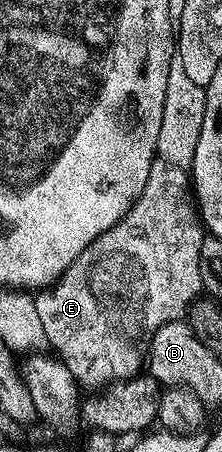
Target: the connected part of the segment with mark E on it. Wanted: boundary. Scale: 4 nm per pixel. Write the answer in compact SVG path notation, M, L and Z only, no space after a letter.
M160 158L154 159L151 166L151 174L147 174L147 182L143 186L143 190L139 194L137 201L127 210L127 214L123 214L123 218L119 222L115 222L115 226L111 226L111 230L99 234L99 238L95 238L95 242L91 246L87 246L67 266L65 272L61 273L61 277L57 279L56 284L36 293L35 299L37 309L39 310L39 318L43 322L43 334L47 334L49 348L65 363L67 370L71 370L71 374L78 385L85 387L86 384L86 389L97 390L102 386L108 386L114 382L132 380L134 376L142 371L143 361L147 356L147 341L152 332L167 322L182 319L188 313L190 304L202 295L203 269L201 266L201 244L205 241L206 235L206 229L201 222L201 213L197 211L191 187L190 173L186 169L175 166L166 160Z

